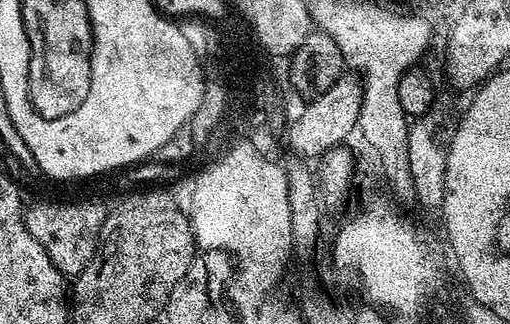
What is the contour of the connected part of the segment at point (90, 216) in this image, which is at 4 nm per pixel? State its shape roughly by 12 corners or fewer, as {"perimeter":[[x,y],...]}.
{"perimeter":[[28,209],[29,232],[64,276],[82,275],[99,249],[103,210]]}

